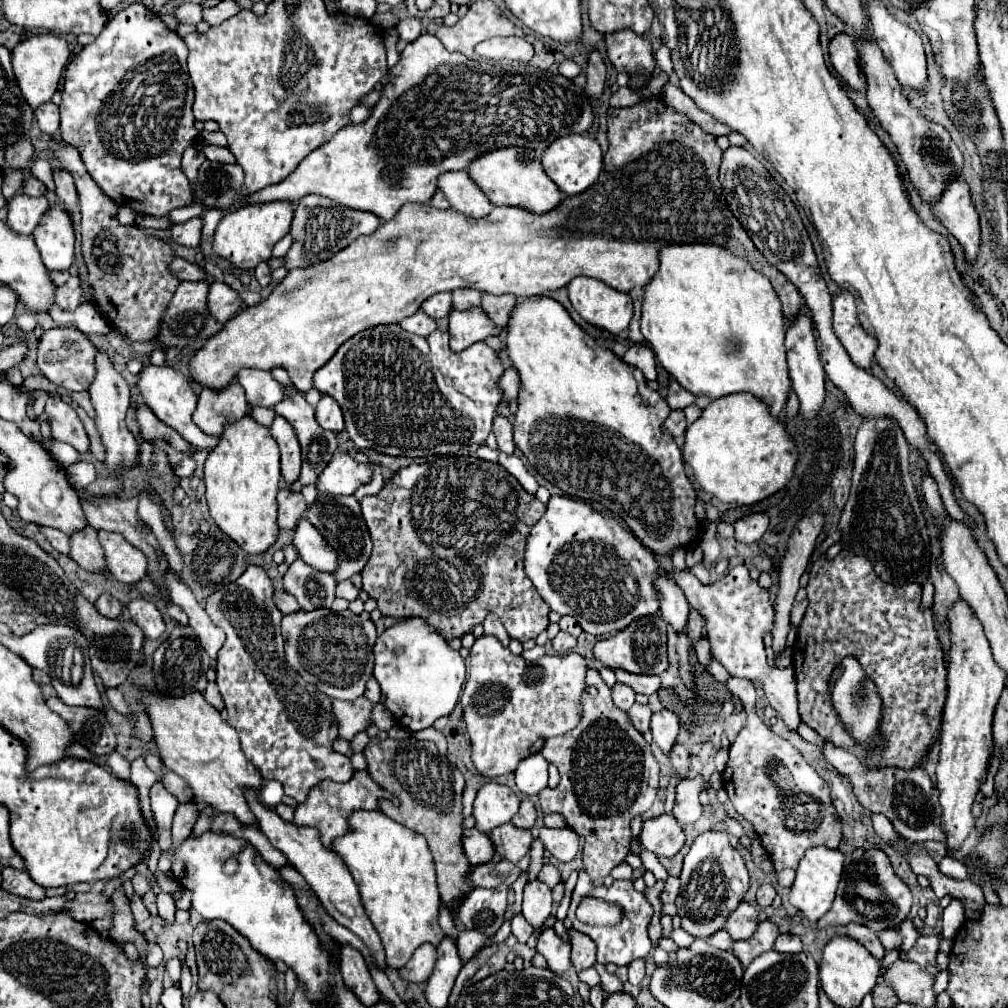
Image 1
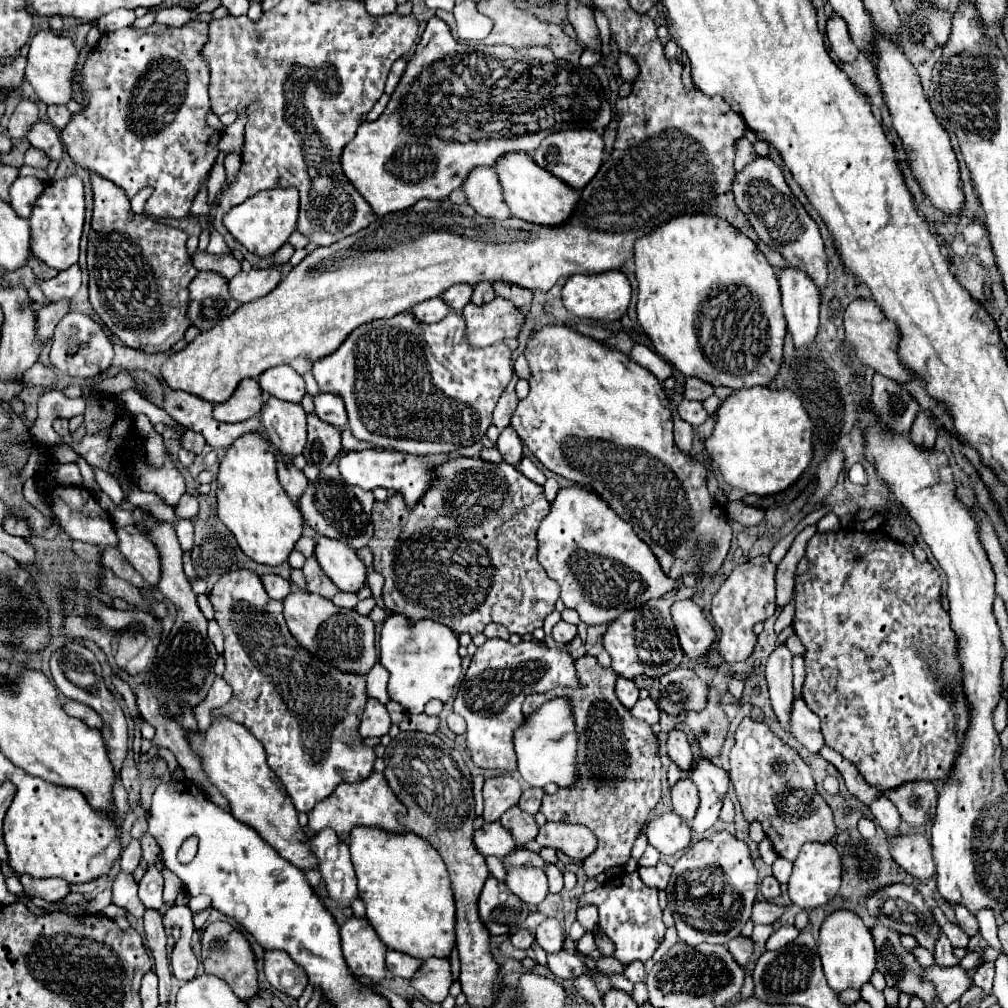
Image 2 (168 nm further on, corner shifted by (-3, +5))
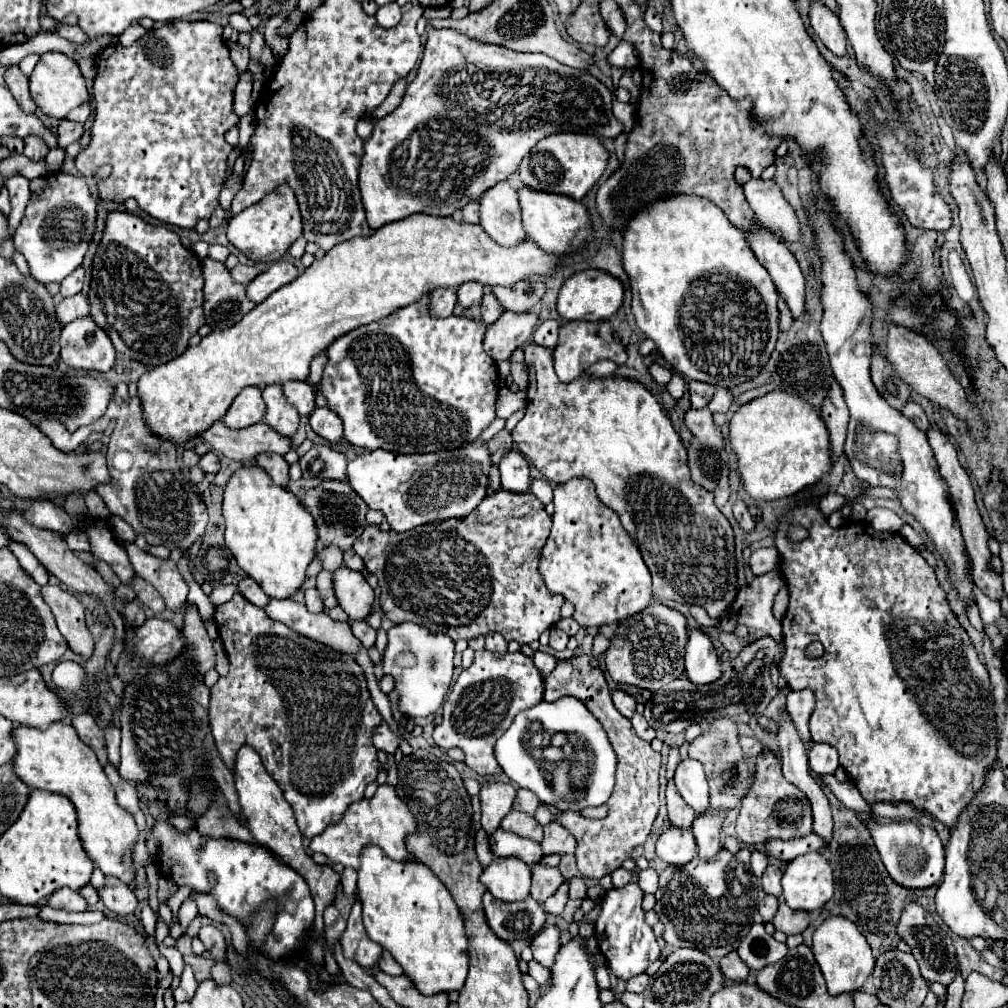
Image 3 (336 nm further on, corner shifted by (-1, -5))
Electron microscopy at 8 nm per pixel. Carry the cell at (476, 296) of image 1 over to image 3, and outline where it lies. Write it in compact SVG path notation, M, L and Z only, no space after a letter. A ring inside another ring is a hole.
M484 293L482 303L480 303L480 321L484 325L490 325L502 315L502 311L504 311L504 307L498 303L498 299L492 293Z

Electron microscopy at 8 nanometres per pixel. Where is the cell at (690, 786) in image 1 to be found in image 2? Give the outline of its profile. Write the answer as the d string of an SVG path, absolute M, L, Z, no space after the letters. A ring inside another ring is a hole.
M680 779L670 789L670 793L672 793L672 807L674 807L674 811L682 819L692 821L694 815L696 815L696 809L698 809L698 789L692 783L692 779Z

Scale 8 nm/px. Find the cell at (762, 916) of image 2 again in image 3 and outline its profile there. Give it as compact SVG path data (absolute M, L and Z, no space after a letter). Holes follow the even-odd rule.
M780 903L772 919L772 925L776 931L794 935L794 933L802 933L810 925L810 917L806 911L796 911L796 909L790 909L786 903Z

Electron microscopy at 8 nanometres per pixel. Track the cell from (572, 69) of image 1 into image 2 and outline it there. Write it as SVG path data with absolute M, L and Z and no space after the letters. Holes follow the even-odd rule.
M586 49L583 51L579 59L579 64L582 65L582 67L590 68L596 63L598 63L601 58L602 54L600 52L595 52L593 50Z

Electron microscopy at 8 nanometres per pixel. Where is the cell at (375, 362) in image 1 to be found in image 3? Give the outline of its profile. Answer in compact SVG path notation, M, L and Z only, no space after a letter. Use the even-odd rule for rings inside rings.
M426 295L418 303L398 309L378 323L358 327L326 349L328 363L318 387L328 407L340 415L344 437L352 445L408 455L452 451L478 441L482 431L496 419L500 381L496 361L482 349L486 325L458 315L434 319L428 315L428 299Z

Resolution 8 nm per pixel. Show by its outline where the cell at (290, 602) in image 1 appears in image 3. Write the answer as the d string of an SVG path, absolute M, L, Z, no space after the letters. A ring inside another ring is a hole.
M244 577L244 579L240 581L238 591L240 591L246 599L250 599L250 603L254 603L254 605L258 605L258 607L266 607L266 603L270 603L270 597L268 597L268 595L262 591L262 587L258 587L258 583L256 583L254 579L250 579L250 577Z

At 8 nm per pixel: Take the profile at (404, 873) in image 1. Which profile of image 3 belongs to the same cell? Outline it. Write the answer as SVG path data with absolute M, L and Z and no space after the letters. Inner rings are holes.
M362 847L358 869L358 899L362 903L362 917L368 937L382 945L402 965L404 973L424 995L460 991L468 975L468 943L460 911L446 889L446 885L420 861L394 861L382 853L380 847Z

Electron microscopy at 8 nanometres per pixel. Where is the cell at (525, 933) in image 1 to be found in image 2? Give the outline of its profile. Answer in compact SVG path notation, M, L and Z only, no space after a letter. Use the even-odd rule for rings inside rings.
M518 929L514 935L512 935L512 945L518 947L518 949L528 949L532 945L534 937L526 931L526 929Z

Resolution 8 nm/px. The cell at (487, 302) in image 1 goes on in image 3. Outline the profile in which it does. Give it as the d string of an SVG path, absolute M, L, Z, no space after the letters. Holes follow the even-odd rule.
M520 281L512 287L494 287L492 293L496 295L496 299L502 303L504 309L514 311L514 313L526 313L530 311L540 297L544 295L544 283L530 283L530 281Z

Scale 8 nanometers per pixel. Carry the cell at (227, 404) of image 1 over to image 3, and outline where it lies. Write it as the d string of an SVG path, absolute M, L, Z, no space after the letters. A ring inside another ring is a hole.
M246 387L234 399L228 413L224 415L224 423L230 429L246 429L258 421L262 421L266 405L262 401L262 391L258 387Z

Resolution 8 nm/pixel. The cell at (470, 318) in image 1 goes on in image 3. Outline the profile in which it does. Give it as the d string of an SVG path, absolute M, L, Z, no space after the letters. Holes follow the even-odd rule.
M504 311L498 321L486 327L484 347L494 361L506 359L514 349L528 343L538 323L536 313L514 313Z

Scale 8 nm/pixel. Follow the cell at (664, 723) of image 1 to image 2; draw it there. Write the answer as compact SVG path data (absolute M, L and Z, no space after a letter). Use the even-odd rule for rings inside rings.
M678 729L670 731L668 735L668 757L682 769L682 771L690 771L692 763L694 763L694 755L690 749L690 743L686 739L686 735Z

